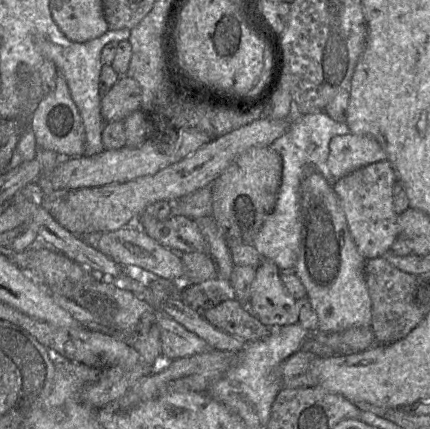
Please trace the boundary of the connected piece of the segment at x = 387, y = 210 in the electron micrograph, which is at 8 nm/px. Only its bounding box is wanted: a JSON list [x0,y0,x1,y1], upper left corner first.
[334,160,399,259]

